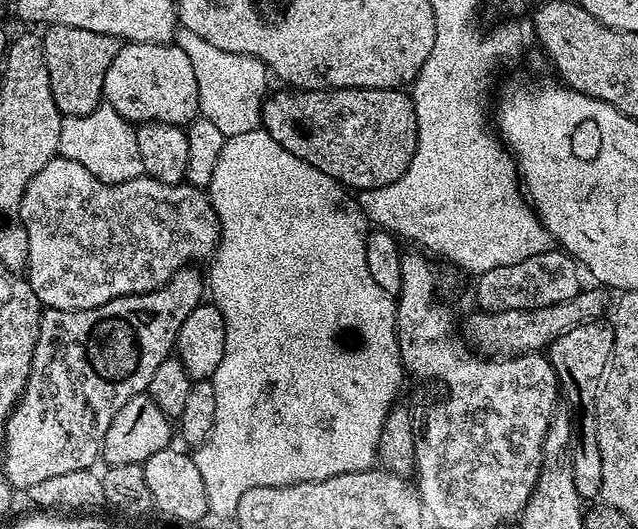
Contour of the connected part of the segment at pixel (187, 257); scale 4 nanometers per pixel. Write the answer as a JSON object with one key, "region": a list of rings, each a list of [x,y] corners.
{"region":[[[61,157],[50,159],[48,165],[44,165],[44,169],[40,169],[40,173],[36,173],[36,177],[32,177],[28,181],[28,185],[24,189],[24,197],[18,206],[18,216],[22,218],[22,224],[28,233],[28,261],[24,268],[25,278],[29,279],[32,293],[36,293],[43,308],[51,311],[87,311],[96,309],[116,297],[146,295],[149,291],[164,286],[178,270],[187,266],[188,261],[209,260],[218,250],[221,237],[221,225],[218,223],[217,213],[203,188],[193,186],[186,181],[161,183],[151,179],[145,173],[139,175],[137,179],[125,179],[123,183],[102,183],[95,175],[88,173],[88,169],[84,169],[84,165],[80,165],[74,159]]]}

